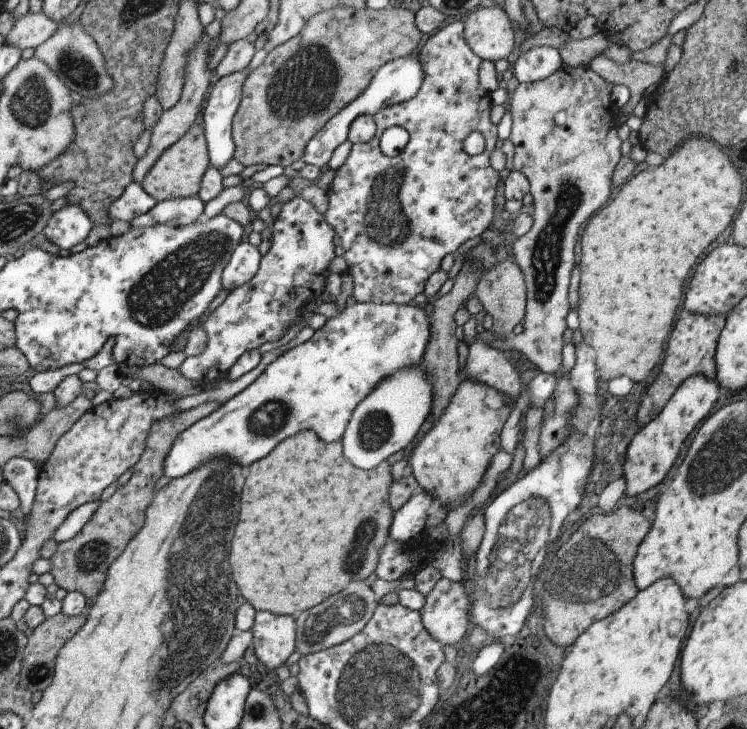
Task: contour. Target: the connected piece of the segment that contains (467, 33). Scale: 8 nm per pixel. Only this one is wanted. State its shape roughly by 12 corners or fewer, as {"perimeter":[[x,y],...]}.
{"perimeter":[[502,8],[465,18],[463,38],[475,56],[494,63],[515,36]]}

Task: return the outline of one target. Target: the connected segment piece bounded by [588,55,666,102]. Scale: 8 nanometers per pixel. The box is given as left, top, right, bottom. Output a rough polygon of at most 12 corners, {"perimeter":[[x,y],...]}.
{"perimeter":[[603,56],[588,64],[601,80],[623,84],[631,102],[664,78],[663,63],[618,65]]}

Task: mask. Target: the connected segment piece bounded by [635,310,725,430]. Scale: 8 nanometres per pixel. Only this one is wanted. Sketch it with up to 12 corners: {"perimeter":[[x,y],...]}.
{"perimeter":[[680,311],[638,430],[691,375],[714,380],[725,316]]}

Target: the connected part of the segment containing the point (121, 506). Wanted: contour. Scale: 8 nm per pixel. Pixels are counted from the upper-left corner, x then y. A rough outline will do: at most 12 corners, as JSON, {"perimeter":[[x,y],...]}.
{"perimeter":[[219,405],[153,423],[129,480],[49,558],[86,600],[143,526],[172,442]]}

